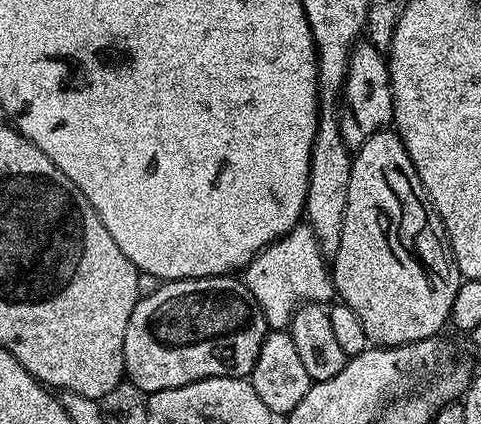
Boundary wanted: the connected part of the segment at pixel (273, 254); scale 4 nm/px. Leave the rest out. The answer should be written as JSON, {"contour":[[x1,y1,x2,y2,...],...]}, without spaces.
{"contour":[[306,223,296,225,284,237,266,245,242,270,241,279,249,287,253,299,257,299,271,331,290,330,291,320,301,305,327,303,336,296,328,258,323,256,311,226]]}

